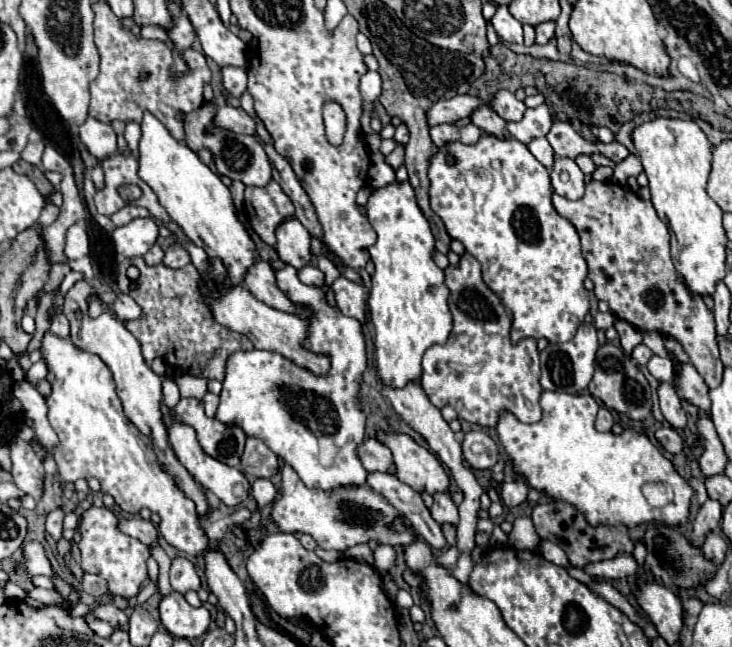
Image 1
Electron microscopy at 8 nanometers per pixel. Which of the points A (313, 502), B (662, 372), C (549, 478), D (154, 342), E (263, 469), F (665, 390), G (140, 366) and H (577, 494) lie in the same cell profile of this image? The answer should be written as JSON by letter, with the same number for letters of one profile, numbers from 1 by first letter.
{"A":1,"B":2,"C":3,"D":4,"E":5,"F":6,"G":7,"H":3}

